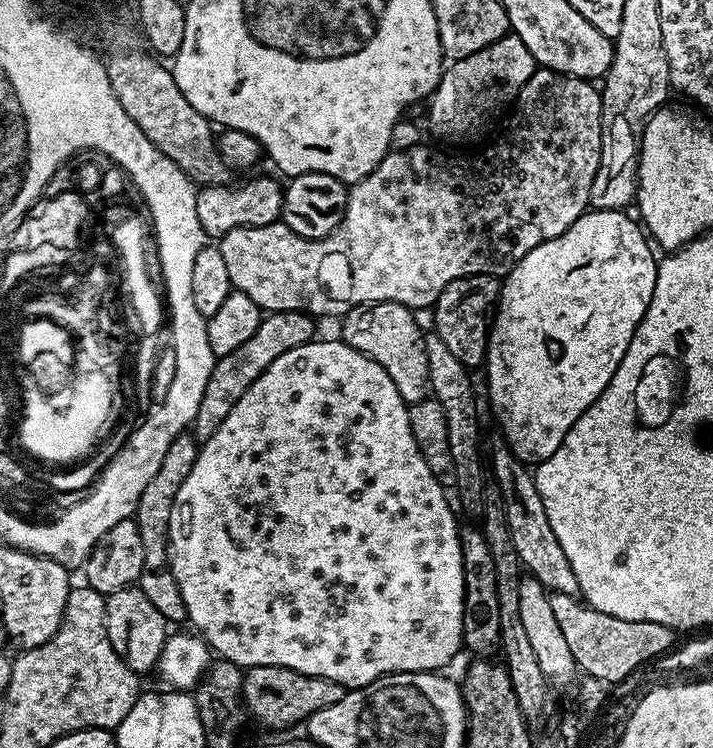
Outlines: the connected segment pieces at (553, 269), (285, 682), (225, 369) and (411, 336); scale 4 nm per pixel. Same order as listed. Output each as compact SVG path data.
M592 208L584 212L576 219L574 226L567 228L558 238L550 238L534 246L534 250L530 250L530 254L526 254L517 264L513 264L512 269L503 277L500 299L488 333L486 361L488 400L492 403L492 412L496 415L501 430L504 431L503 443L519 460L529 466L541 464L543 460L550 458L550 454L554 454L554 450L562 446L562 438L566 438L570 426L574 426L574 422L578 422L578 418L582 418L582 414L586 414L588 407L600 397L602 390L610 386L610 378L614 378L614 370L618 370L618 362L622 362L622 354L626 354L630 346L630 338L634 338L634 330L638 330L638 322L642 322L650 306L650 298L654 298L658 256L652 253L653 245L645 229L635 219L632 221L628 214L624 210L602 210L601 208Z
M258 666L244 672L243 699L250 709L250 716L264 728L288 728L291 724L307 721L309 716L334 702L342 702L346 689L343 684L321 676L307 676L292 668Z
M270 312L261 319L258 330L242 346L237 346L231 354L219 357L210 370L210 379L206 381L206 390L202 394L202 402L198 405L198 414L191 426L191 433L197 441L203 442L214 438L218 426L226 422L226 414L234 410L238 398L254 386L254 382L274 362L274 358L282 358L286 350L294 350L303 344L311 344L317 339L317 321L306 312Z
M378 302L377 304L360 304L349 312L343 313L339 321L344 343L358 350L366 358L378 362L390 374L390 382L404 400L410 405L429 395L428 375L430 366L426 366L425 329L420 329L416 321L417 313L398 302Z

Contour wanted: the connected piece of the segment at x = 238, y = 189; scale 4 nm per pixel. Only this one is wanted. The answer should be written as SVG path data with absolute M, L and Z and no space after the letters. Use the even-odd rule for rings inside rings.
M256 176L241 184L209 184L201 187L196 194L198 222L202 222L205 237L219 238L235 228L266 226L277 223L284 210L284 188L268 176Z

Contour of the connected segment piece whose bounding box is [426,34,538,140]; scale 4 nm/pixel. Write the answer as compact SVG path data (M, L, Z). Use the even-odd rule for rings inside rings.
M514 34L503 36L498 42L478 50L478 54L451 61L426 104L433 134L452 140L466 135L471 128L486 127L503 110L504 104L511 105L515 101L537 67L536 59L526 50L522 38Z

